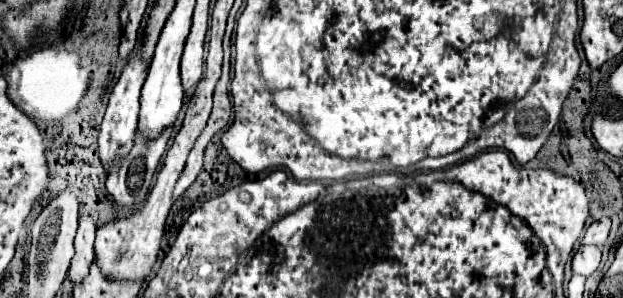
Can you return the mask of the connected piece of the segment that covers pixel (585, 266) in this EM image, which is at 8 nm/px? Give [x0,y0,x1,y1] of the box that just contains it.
[571,246,601,276]

